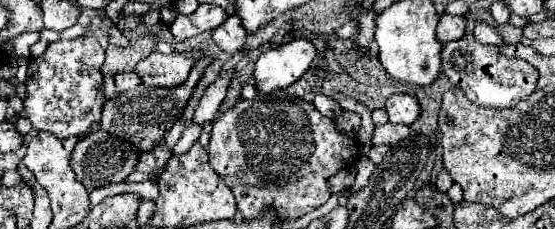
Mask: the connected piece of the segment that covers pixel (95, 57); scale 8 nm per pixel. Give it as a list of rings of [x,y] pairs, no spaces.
[[[91,36],[57,40],[49,44],[45,54],[29,62],[25,80],[27,96],[23,98],[25,110],[19,116],[27,118],[35,130],[51,132],[55,138],[83,138],[91,132],[93,124],[101,122],[101,112],[105,104],[105,94],[101,92],[103,60],[103,48]]]

